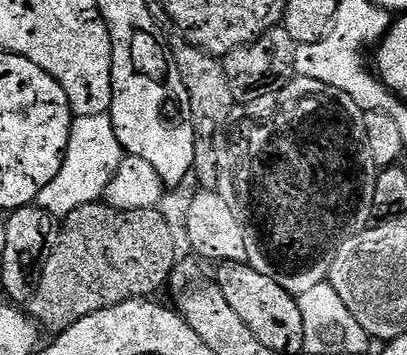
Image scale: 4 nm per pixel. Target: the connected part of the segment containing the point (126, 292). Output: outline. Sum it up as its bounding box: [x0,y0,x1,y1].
[26,202,178,334]

